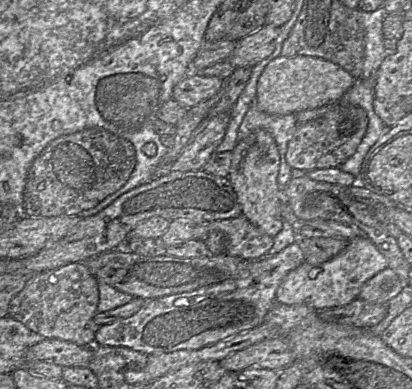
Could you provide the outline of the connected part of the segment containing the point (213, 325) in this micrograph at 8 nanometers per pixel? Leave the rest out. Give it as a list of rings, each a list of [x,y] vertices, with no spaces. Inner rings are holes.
[[[294,242],[274,256],[251,261],[248,275],[243,279],[148,300],[134,315],[99,326],[94,344],[126,347],[152,355],[198,350],[260,326],[276,302],[279,285],[305,258],[298,242]]]

